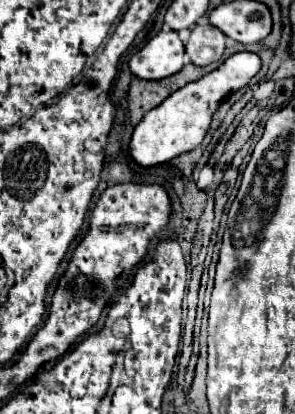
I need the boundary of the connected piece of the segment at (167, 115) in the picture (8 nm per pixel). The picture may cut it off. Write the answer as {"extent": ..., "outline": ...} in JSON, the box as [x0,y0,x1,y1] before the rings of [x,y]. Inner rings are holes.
{"extent":[129,51,261,167],"outline":[[[247,51],[235,53],[225,63],[221,63],[217,69],[213,69],[209,75],[171,93],[161,105],[151,109],[137,123],[131,143],[129,143],[131,157],[143,167],[151,167],[151,165],[167,163],[173,157],[179,157],[179,155],[199,147],[211,127],[211,119],[213,119],[215,111],[219,109],[219,105],[231,93],[245,87],[259,73],[259,69],[261,69],[261,59],[257,53],[247,53]]]}

